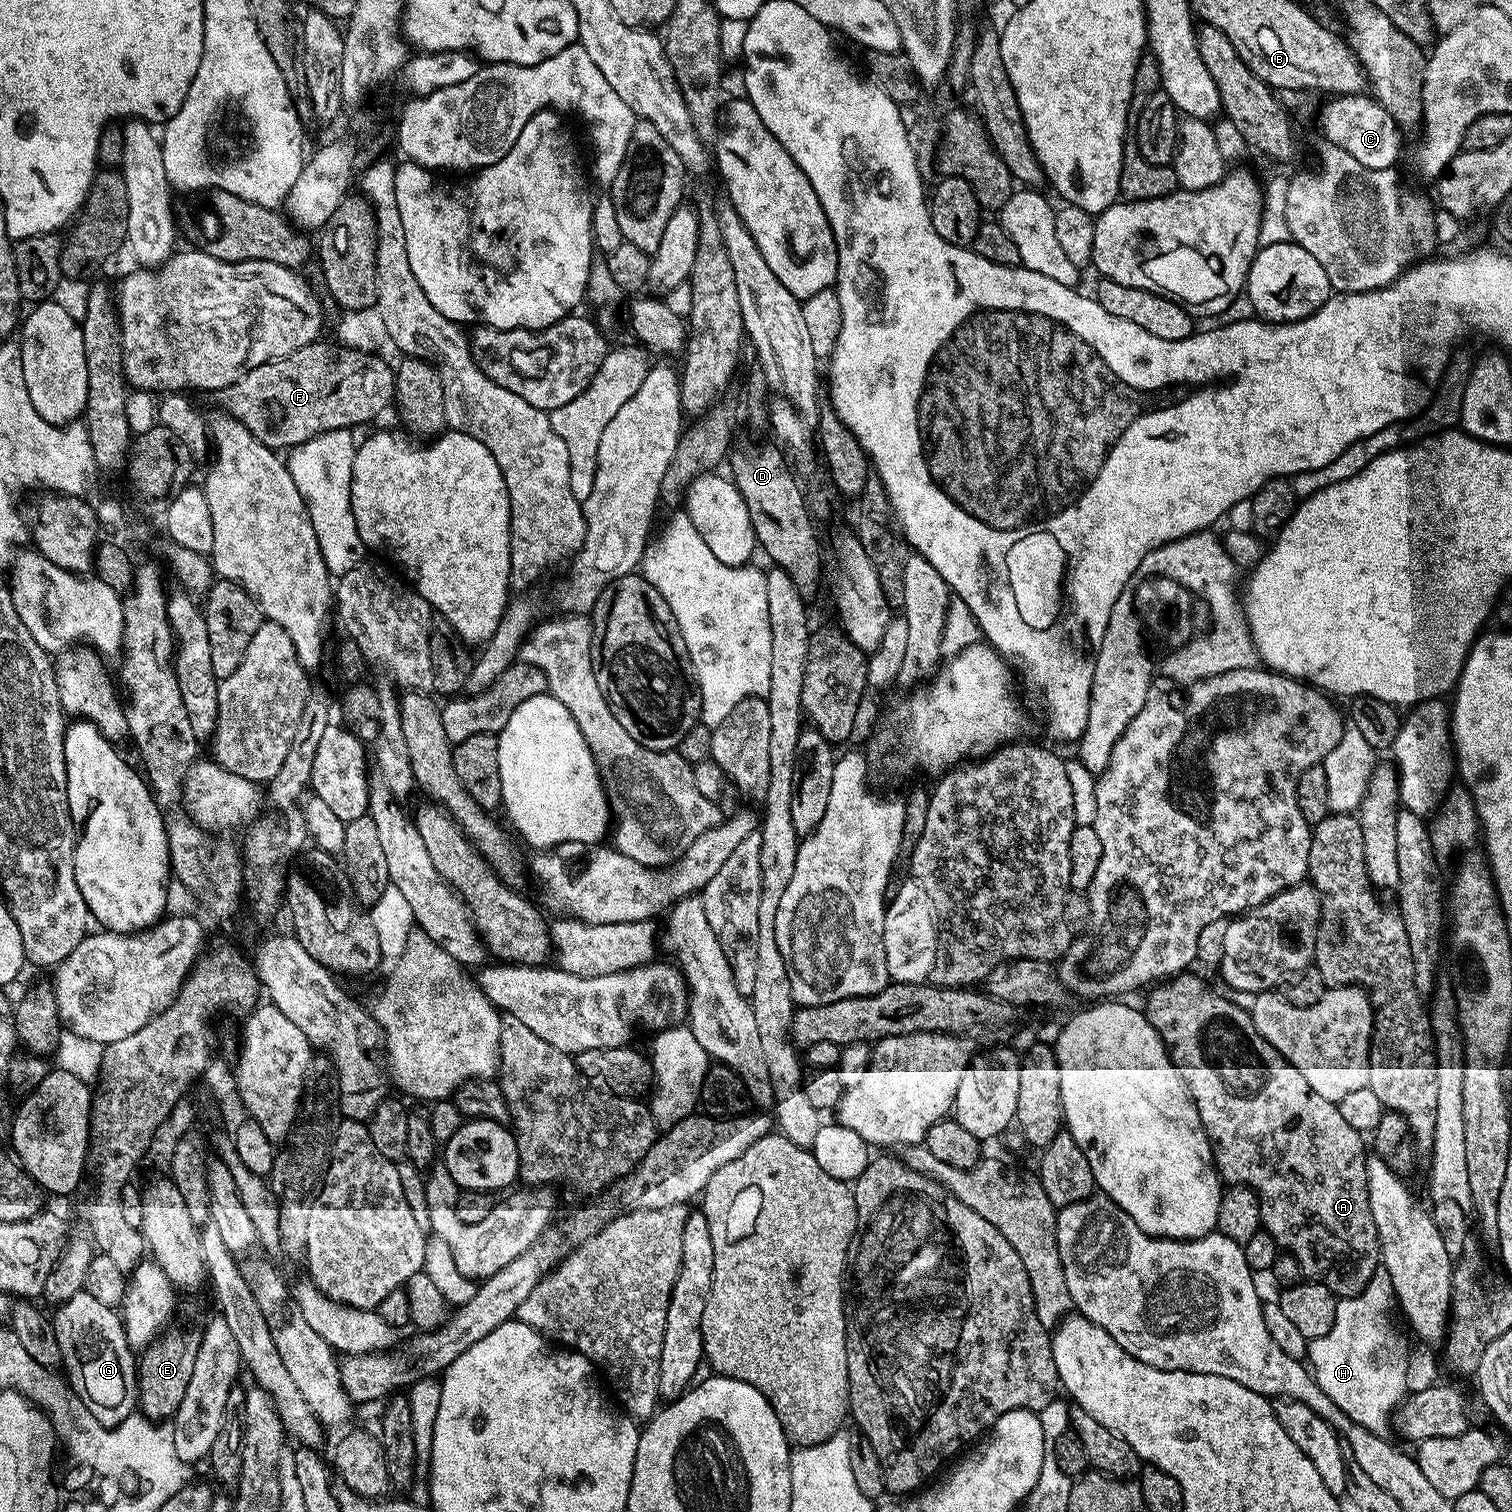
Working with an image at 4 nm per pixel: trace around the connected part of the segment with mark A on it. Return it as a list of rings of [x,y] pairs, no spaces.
[[[1181,974],[1165,979],[1157,983],[1152,993],[1148,996],[1148,1005],[1143,1005],[1142,1011],[1147,1016],[1150,1026],[1158,1030],[1158,1034],[1164,1043],[1164,1049],[1168,1051],[1168,1057],[1176,1063],[1176,1071],[1179,1079],[1184,1079],[1183,1087],[1189,1097],[1196,1103],[1196,1109],[1200,1115],[1202,1126],[1208,1135],[1208,1141],[1212,1144],[1212,1158],[1216,1161],[1216,1168],[1220,1172],[1221,1181],[1225,1185],[1244,1184],[1247,1188],[1253,1188],[1260,1200],[1260,1222],[1263,1231],[1270,1235],[1280,1244],[1285,1253],[1293,1255],[1300,1263],[1303,1275],[1309,1281],[1317,1284],[1325,1284],[1329,1290],[1337,1296],[1357,1296],[1370,1282],[1370,1278],[1381,1267],[1380,1243],[1374,1226],[1374,1218],[1368,1212],[1368,1157],[1364,1152],[1365,1137],[1346,1118],[1342,1118],[1339,1107],[1333,1101],[1322,1098],[1314,1090],[1310,1090],[1310,1082],[1302,1078],[1302,1074],[1290,1063],[1254,1026],[1251,1011],[1247,1007],[1239,1008],[1232,1000],[1223,1000],[1220,996],[1208,992],[1208,988],[1196,976]]]

